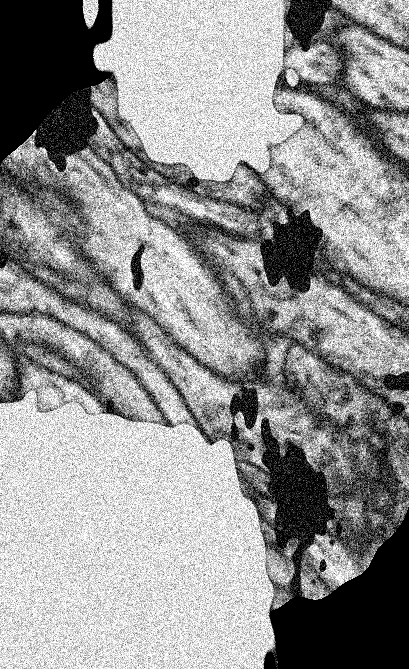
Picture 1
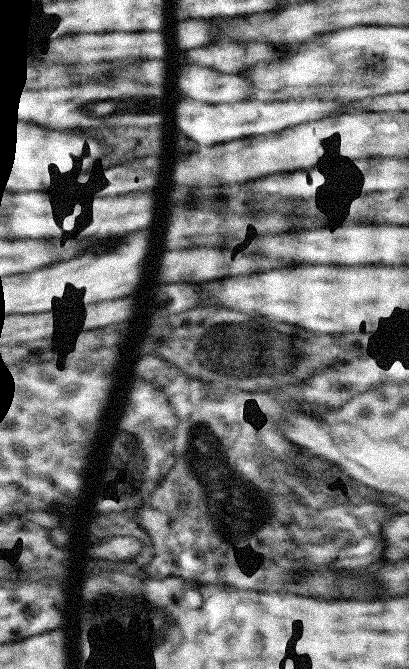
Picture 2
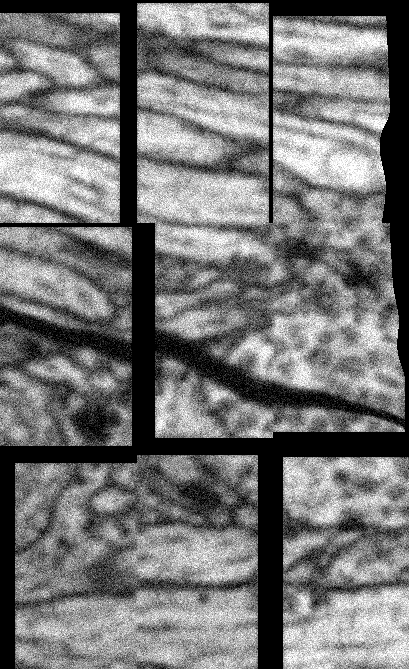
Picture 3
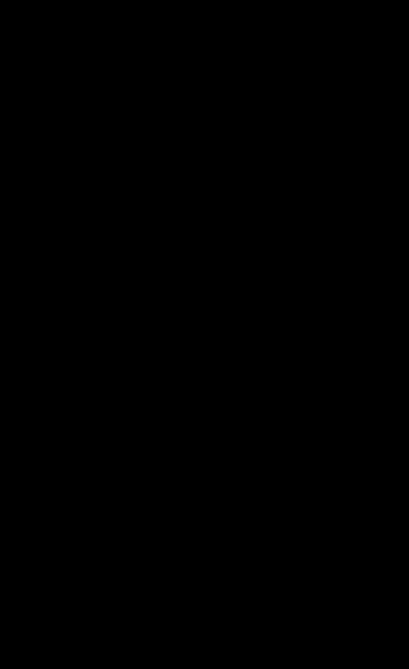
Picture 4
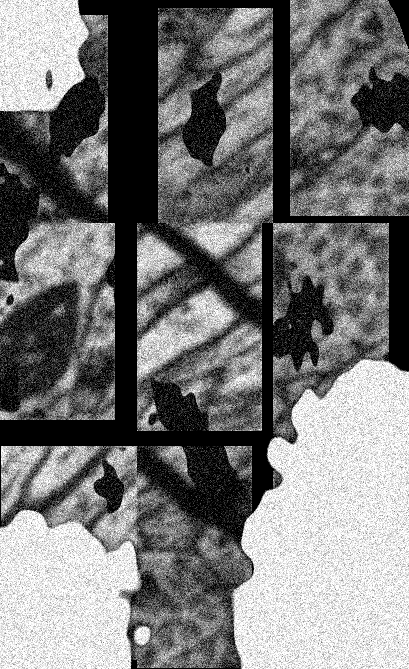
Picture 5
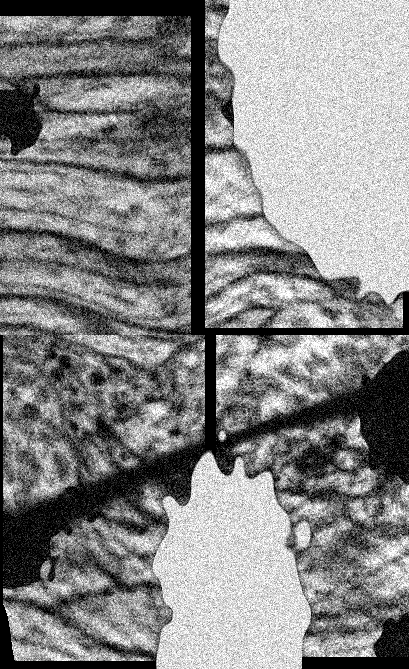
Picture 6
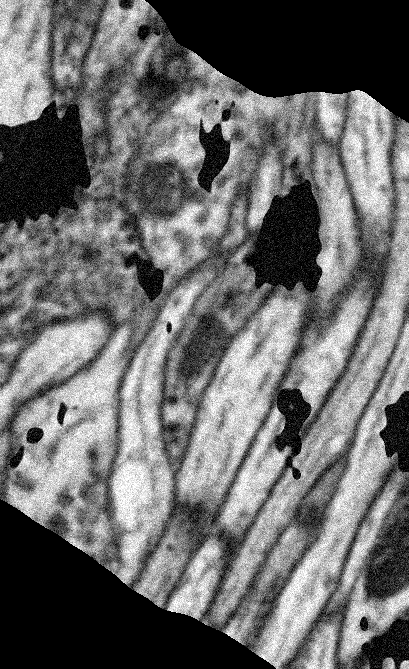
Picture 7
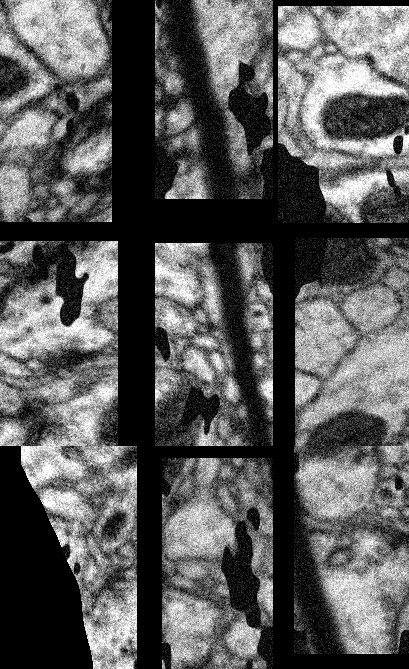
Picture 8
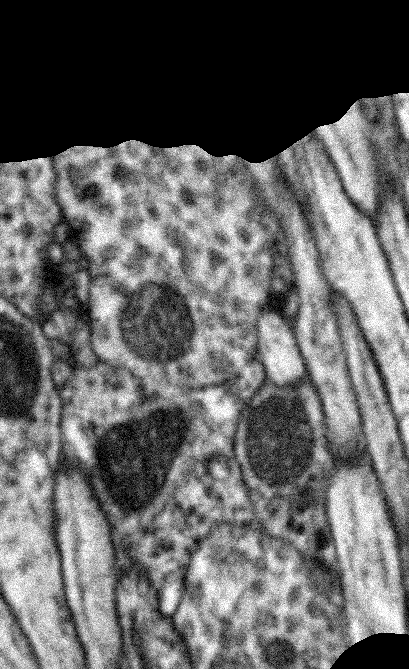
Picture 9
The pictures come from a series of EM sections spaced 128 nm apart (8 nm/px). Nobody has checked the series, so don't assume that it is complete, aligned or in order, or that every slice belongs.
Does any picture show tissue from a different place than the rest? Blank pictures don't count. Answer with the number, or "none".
8

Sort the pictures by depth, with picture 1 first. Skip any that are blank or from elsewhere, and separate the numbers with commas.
1, 7, 2, 9, 5, 6, 3

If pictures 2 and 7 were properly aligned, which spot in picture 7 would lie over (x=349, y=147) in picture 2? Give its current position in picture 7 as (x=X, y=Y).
(x=335, y=523)

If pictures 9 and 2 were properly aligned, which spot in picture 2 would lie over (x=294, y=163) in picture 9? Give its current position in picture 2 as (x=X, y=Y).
(x=43, y=305)

